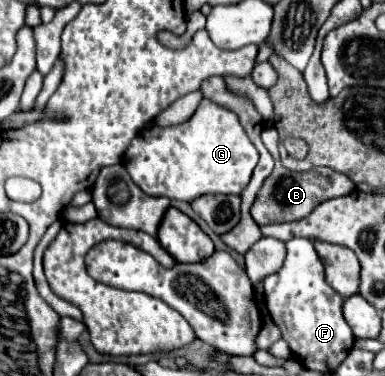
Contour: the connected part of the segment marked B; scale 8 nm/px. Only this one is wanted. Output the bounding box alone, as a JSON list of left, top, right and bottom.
[252,126,356,226]

